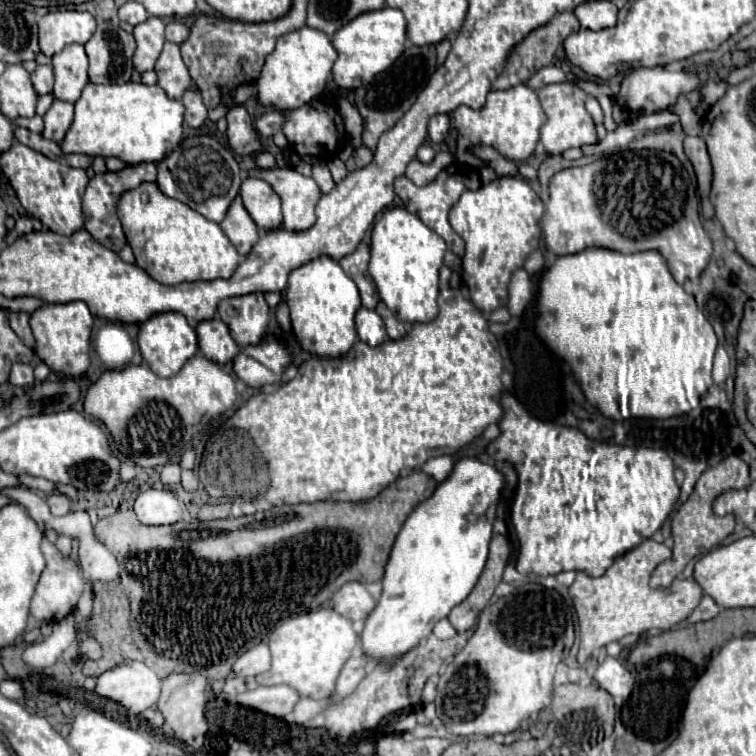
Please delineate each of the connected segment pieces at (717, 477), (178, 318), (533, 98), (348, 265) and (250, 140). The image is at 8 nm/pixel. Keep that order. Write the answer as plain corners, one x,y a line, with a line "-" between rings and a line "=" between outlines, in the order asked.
728,455
726,459
722,459
720,463
716,463
714,467
706,469
692,495
688,497
688,501
676,511
676,515
672,517
672,537
674,537
674,547
672,547
672,557
668,561
662,561
650,579
650,587
670,587
670,583
682,573
682,569
686,567
686,563
700,555
706,553
710,549
714,549
716,545
720,545
732,531
734,531
734,517
732,515
724,515
718,517
712,511
712,501
722,495
724,491
730,489
746,489
750,485
750,477
748,477
748,465
738,457
738,455
=
168,311
168,313
160,313
160,315
152,315
146,323
140,325
140,333
138,333
138,347
140,353
144,357
144,361
148,363
148,367
160,375
160,377
172,377
176,375
176,371
180,371
180,367
198,353
198,339
194,329
188,325
186,317
182,313
176,311
=
524,83
504,91
492,89
486,95
486,103
482,109
470,109
466,105
460,105
454,109
452,117
458,131
454,159
468,165
470,165
470,145
488,145
488,147
494,147
506,159
512,159
516,163
526,161
538,145
540,127
544,125
544,119
546,119
536,91
532,91
=
360,243
352,255
346,255
340,259
340,267
356,283
360,297
362,297
362,305
366,309
374,309
380,299
378,299
374,283
368,275
368,261
370,261
370,251
364,243
=
244,107
228,109
228,143
236,155
256,155
262,149
260,137

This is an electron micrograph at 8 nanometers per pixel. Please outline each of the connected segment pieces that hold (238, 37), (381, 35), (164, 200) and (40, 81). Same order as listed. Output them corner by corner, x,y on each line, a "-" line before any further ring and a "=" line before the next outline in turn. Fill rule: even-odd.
202,13
196,17
188,39
180,45
180,51
192,81
202,93
204,105
214,109
224,103
222,95
234,91
238,85
250,85
258,79
266,55
274,48
269,46
269,40
242,24
=
382,7
378,11
362,13
340,31
332,35
332,45
338,51
338,59
332,67
332,79
340,91
356,89
364,83
370,83
374,75
388,69
404,51
406,43
406,19
402,11
392,7
=
142,183
136,189
124,191
118,199
118,215
128,239
128,245
134,251
136,265
148,271
160,283
184,283
184,281
208,281
208,279
230,279
240,263
238,251
232,247
230,239
224,235
218,223
202,217
198,211
190,209
186,203
166,197
156,183
=
38,65
36,71
30,75
30,81
36,89
36,93
52,93
52,83
54,83
54,71
52,65

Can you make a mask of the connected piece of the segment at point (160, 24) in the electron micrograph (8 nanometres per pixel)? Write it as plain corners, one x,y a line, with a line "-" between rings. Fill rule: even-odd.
148,17
144,23
134,27
132,35
136,39
134,69
138,73
154,69
154,63
164,45
164,21
160,17

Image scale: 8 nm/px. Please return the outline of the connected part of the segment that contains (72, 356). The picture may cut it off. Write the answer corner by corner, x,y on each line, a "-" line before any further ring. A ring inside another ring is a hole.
82,301
64,303
64,305
40,305
30,315
30,327
36,339
36,355
54,371
66,377
78,377
86,373
90,365
88,349
90,349
90,333
92,333
94,317

